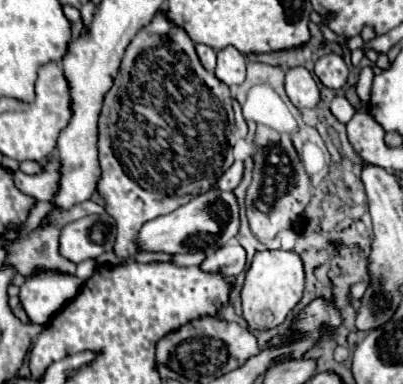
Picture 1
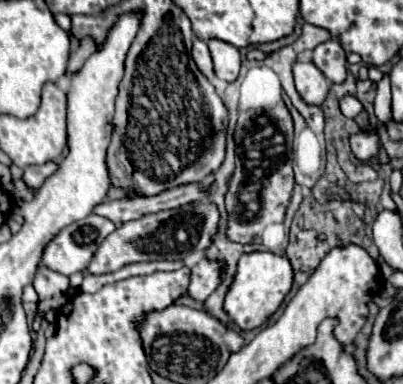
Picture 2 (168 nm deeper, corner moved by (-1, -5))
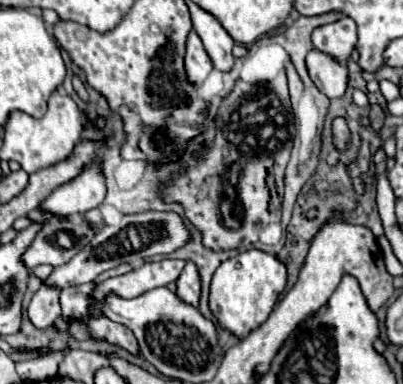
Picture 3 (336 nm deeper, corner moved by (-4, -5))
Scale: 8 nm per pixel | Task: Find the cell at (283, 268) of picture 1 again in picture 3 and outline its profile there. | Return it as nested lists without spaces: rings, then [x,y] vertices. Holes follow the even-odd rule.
[[[247,249],[233,259],[221,263],[211,281],[209,307],[217,321],[239,339],[257,329],[275,307],[279,295],[287,285],[287,267],[275,257],[259,249]]]

